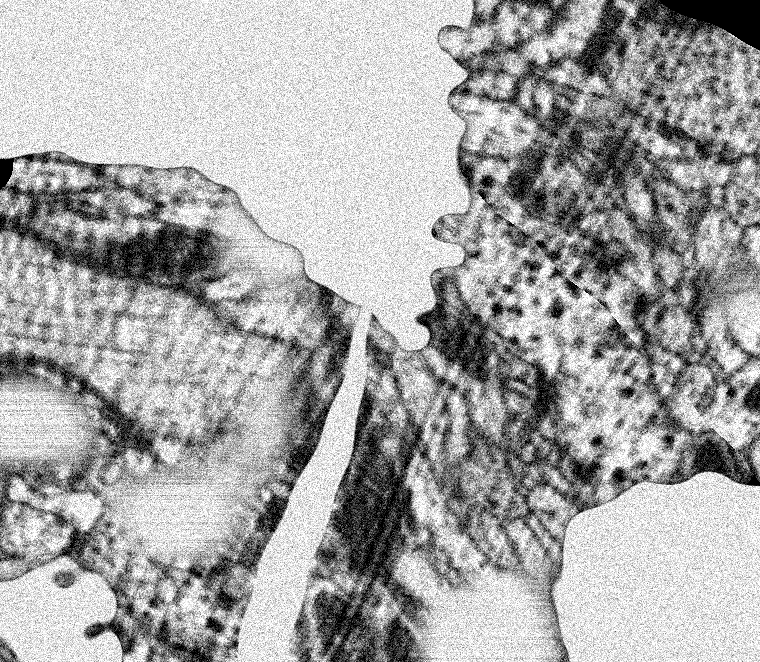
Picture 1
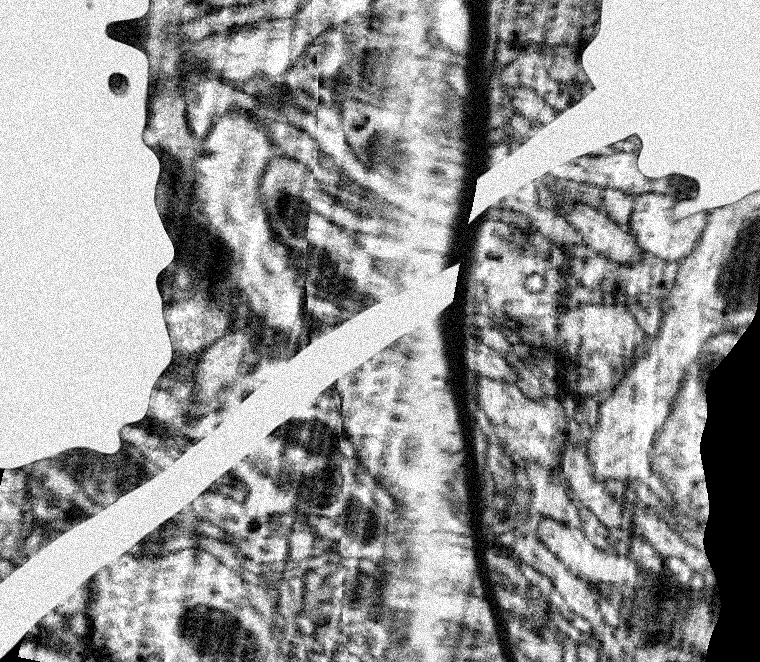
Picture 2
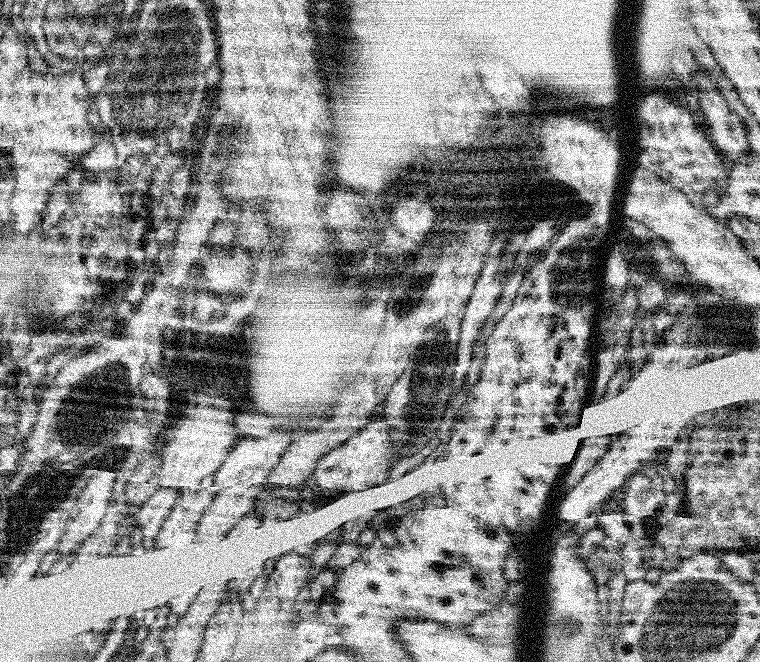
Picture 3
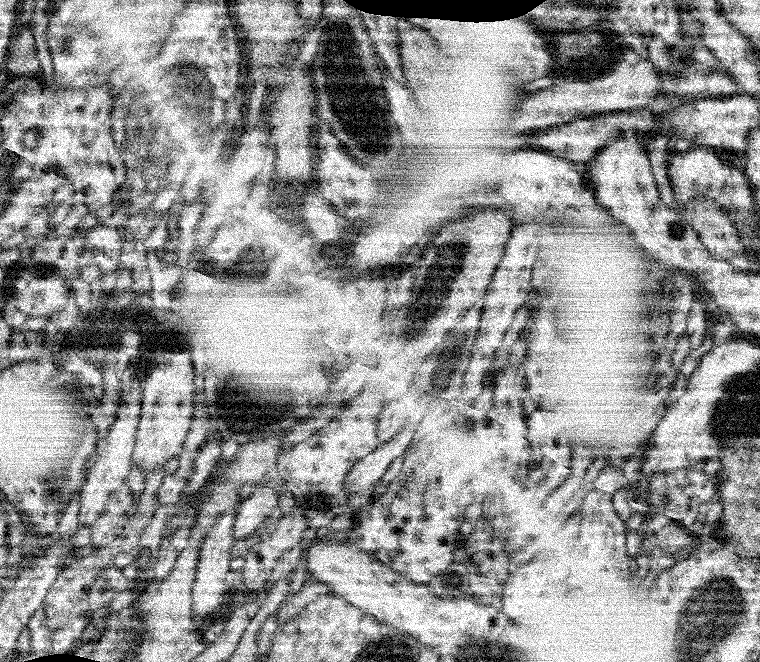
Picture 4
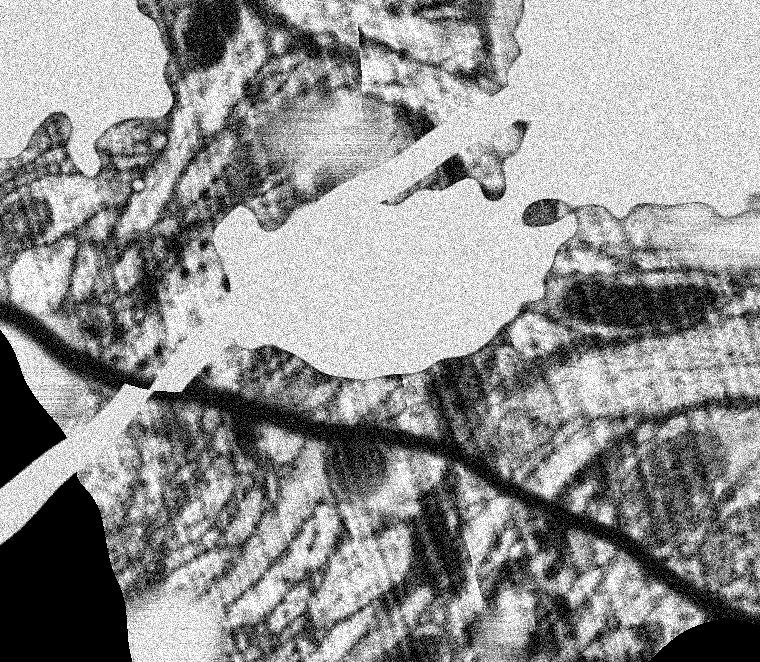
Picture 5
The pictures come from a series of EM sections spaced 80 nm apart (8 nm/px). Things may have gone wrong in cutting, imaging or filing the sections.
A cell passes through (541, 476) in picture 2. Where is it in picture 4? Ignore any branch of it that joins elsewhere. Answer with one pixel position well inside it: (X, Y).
(251, 510)

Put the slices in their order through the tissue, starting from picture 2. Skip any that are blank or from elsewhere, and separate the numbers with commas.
2, 4, 5, 3, 1

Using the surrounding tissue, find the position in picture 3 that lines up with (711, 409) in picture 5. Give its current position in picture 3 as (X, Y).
(214, 6)

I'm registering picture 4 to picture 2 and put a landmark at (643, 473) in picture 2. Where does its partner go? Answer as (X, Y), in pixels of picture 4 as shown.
(306, 588)

